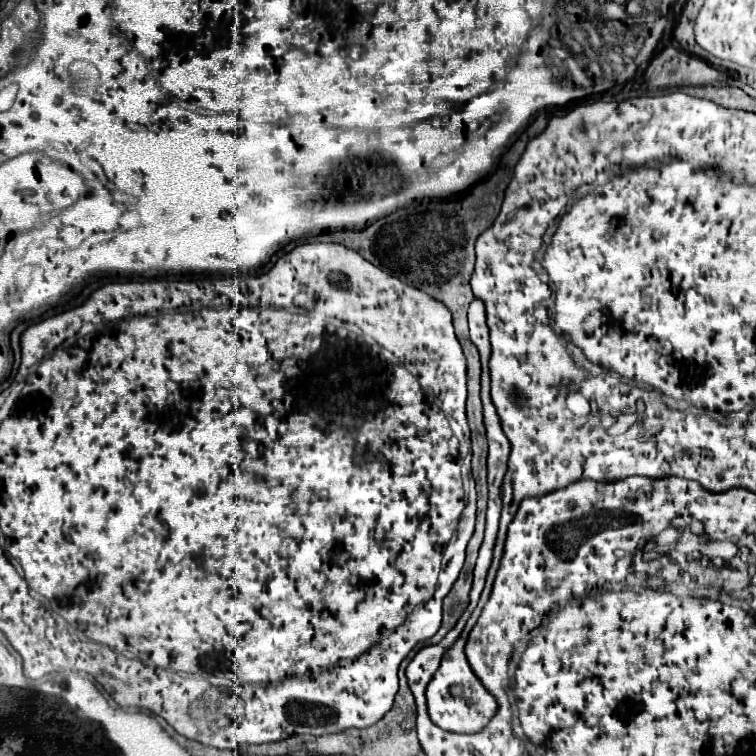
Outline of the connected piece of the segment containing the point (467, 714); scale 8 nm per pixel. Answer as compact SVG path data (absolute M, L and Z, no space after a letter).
M466 630L458 638L458 642L442 656L442 664L434 674L432 682L428 684L426 698L428 698L428 714L434 724L438 724L448 732L472 734L480 732L492 720L492 716L498 710L498 702L492 694L488 694L488 690L484 690L484 684L480 682L480 678L476 678L468 660L464 658L462 652L464 640L466 640Z

